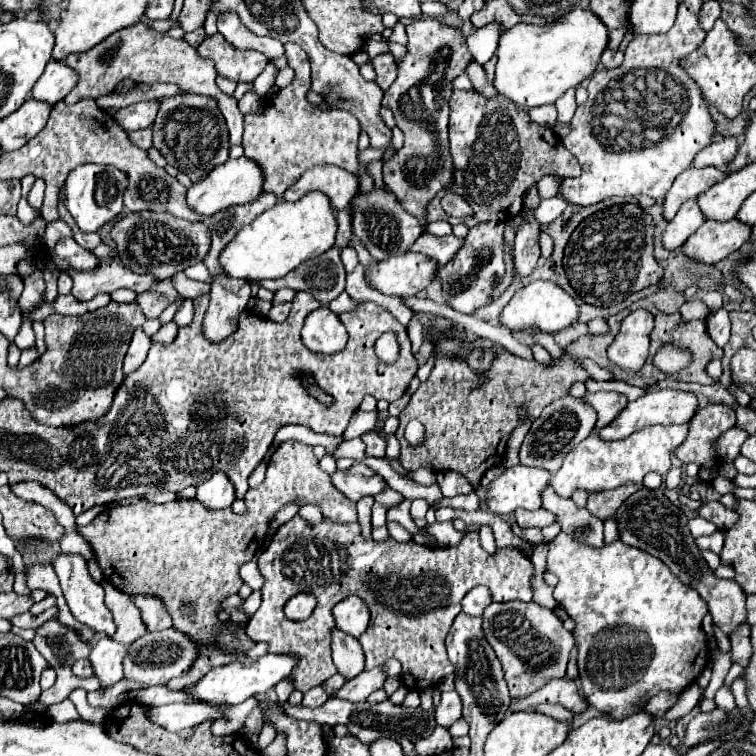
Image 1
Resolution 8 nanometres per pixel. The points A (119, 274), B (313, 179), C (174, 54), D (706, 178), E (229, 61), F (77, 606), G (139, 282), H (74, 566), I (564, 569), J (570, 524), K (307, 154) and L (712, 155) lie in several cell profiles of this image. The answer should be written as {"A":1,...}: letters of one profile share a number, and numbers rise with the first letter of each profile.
{"A":1,"B":2,"C":3,"D":4,"E":5,"F":6,"G":1,"H":6,"I":7,"J":8,"K":9,"L":10}

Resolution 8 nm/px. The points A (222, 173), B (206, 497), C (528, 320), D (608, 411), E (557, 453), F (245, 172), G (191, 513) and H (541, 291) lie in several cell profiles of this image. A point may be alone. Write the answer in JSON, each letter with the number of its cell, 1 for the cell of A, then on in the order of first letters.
{"A":1,"B":2,"C":3,"D":4,"E":5,"F":1,"G":6,"H":3}

